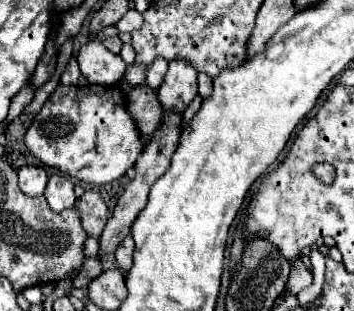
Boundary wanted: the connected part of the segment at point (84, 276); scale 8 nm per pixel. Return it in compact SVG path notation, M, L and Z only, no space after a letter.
M88 257L86 259L86 263L82 265L82 269L80 269L80 273L78 273L78 277L74 279L74 287L76 289L82 289L82 287L86 287L94 277L98 277L100 273L102 273L104 269L102 269L102 263L100 263L100 259L98 257Z

